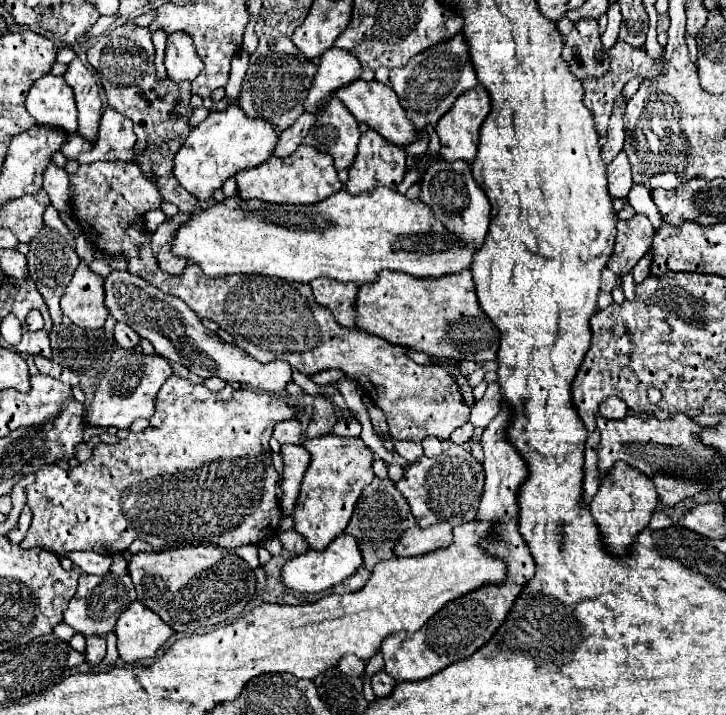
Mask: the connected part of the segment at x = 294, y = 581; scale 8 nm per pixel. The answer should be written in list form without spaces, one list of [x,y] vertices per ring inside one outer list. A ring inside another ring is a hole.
[[[340,534],[324,550],[308,550],[300,556],[290,558],[282,566],[280,584],[284,588],[288,588],[290,592],[322,592],[322,590],[328,590],[328,588],[340,584],[348,576],[352,576],[356,572],[356,568],[360,568],[360,566],[362,566],[362,554],[358,550],[358,544],[356,544],[354,536]]]

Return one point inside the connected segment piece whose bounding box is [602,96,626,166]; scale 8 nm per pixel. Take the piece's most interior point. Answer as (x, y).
(615, 139)

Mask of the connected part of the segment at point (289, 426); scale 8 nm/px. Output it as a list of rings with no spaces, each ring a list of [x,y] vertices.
[[[284,420],[274,426],[274,438],[280,444],[302,444],[302,428],[298,420]]]

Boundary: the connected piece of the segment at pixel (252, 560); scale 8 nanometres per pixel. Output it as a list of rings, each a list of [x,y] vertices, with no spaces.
[[[244,546],[244,548],[238,548],[236,554],[246,560],[252,568],[258,568],[260,562],[258,562],[258,546]]]

